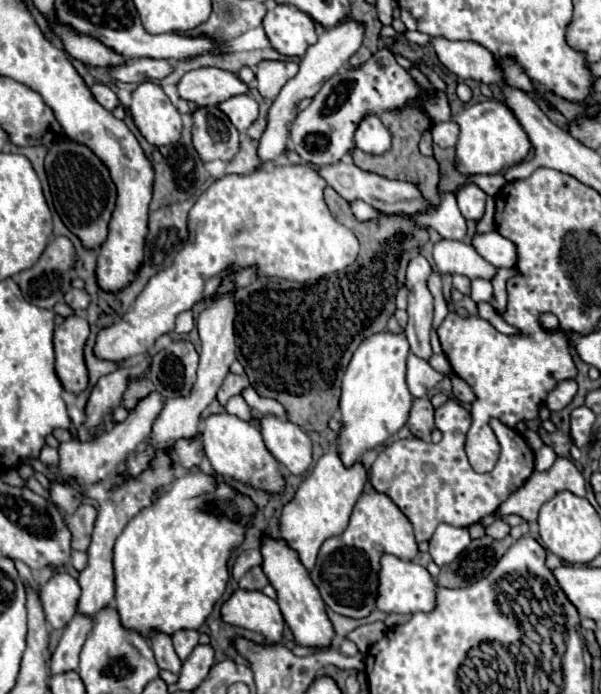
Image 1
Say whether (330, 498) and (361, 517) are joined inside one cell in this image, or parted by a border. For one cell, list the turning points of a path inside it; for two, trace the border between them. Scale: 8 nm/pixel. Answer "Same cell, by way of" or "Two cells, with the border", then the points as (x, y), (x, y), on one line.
Two cells, with the border (311, 571), (317, 562), (321, 545), (328, 538), (339, 536), (346, 530), (352, 510), (363, 493)

